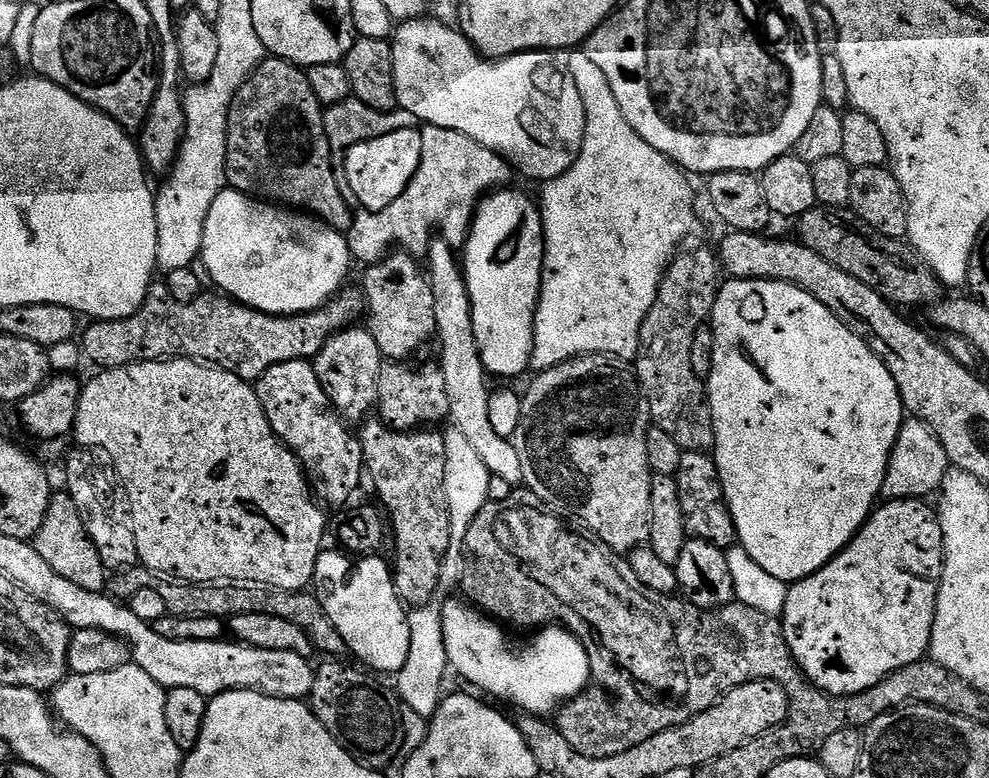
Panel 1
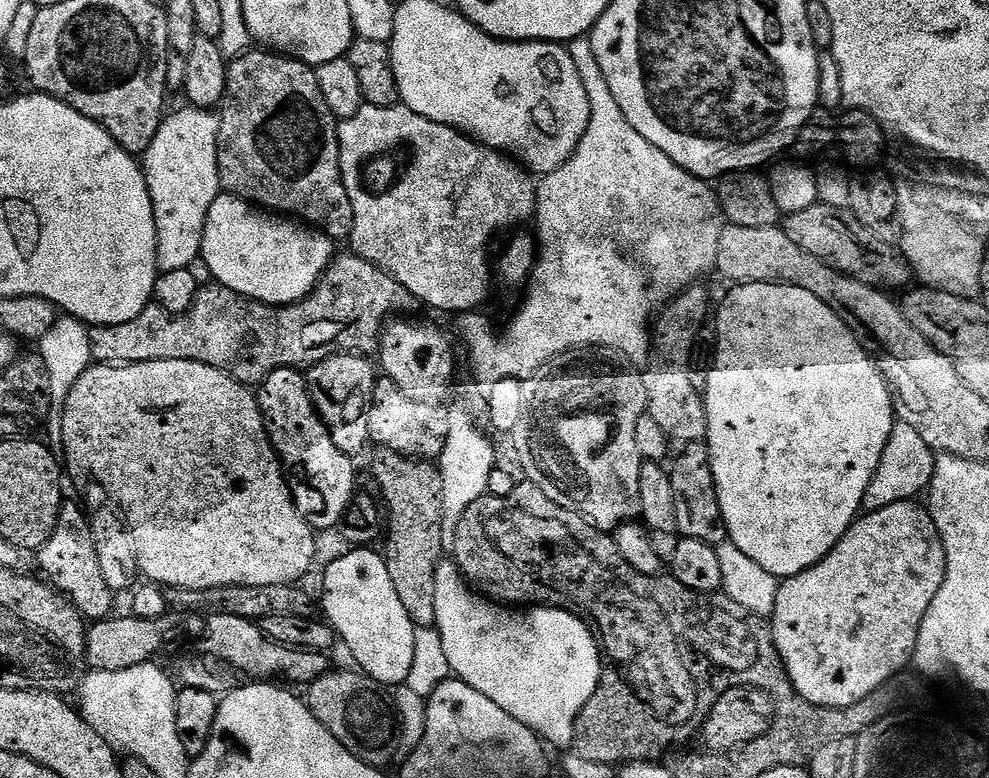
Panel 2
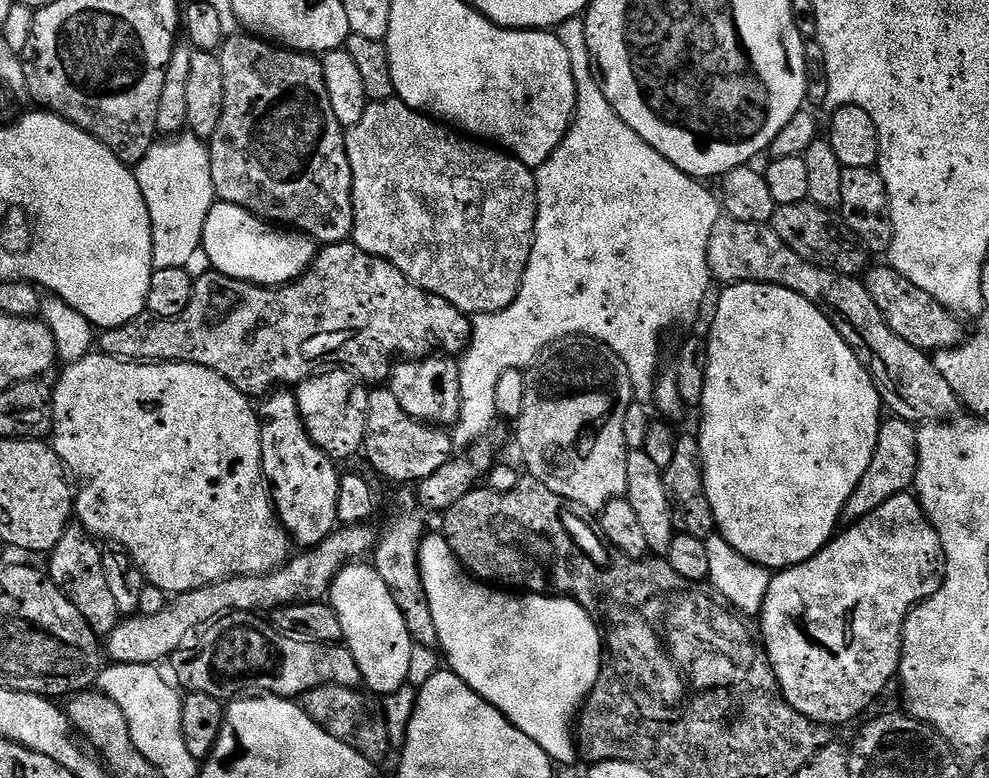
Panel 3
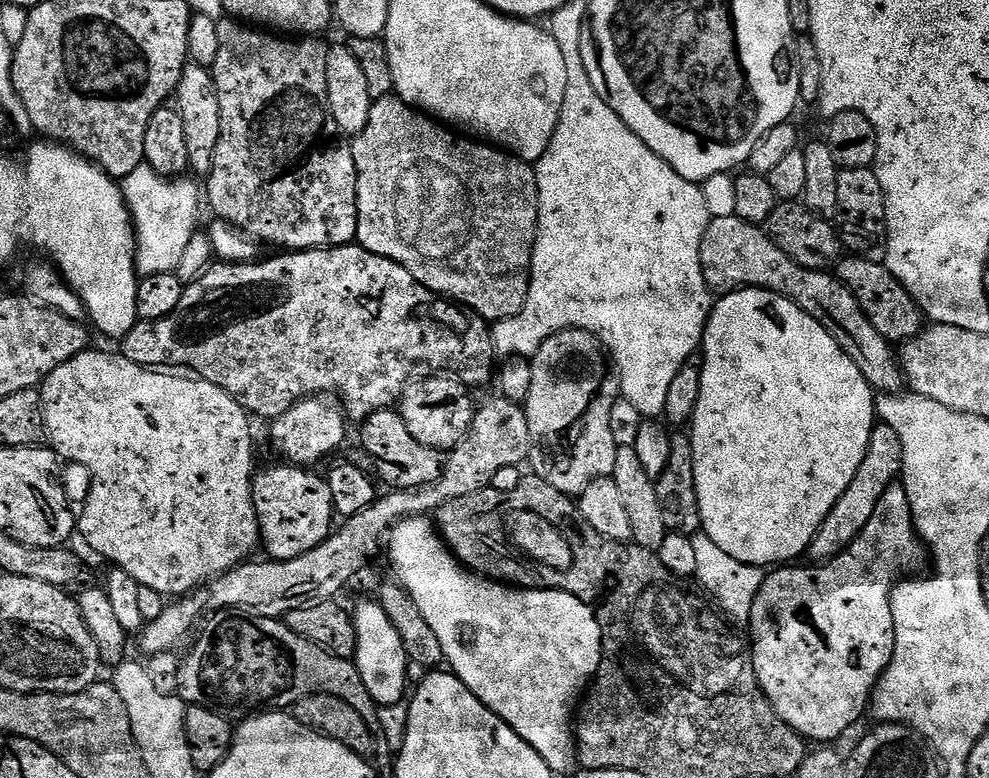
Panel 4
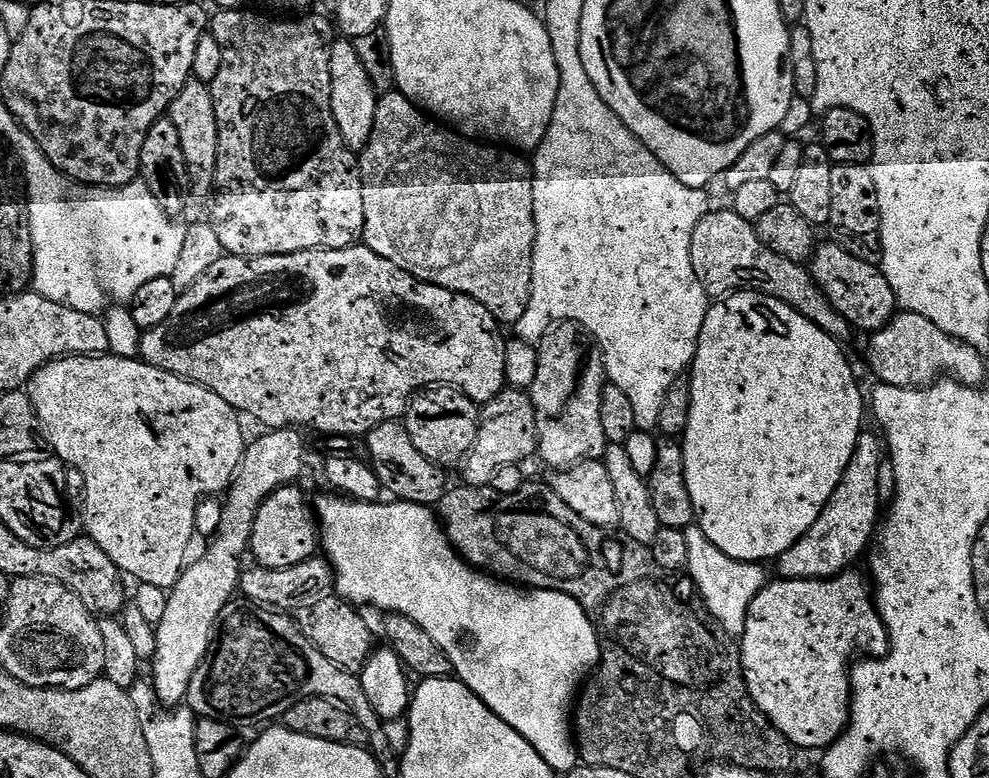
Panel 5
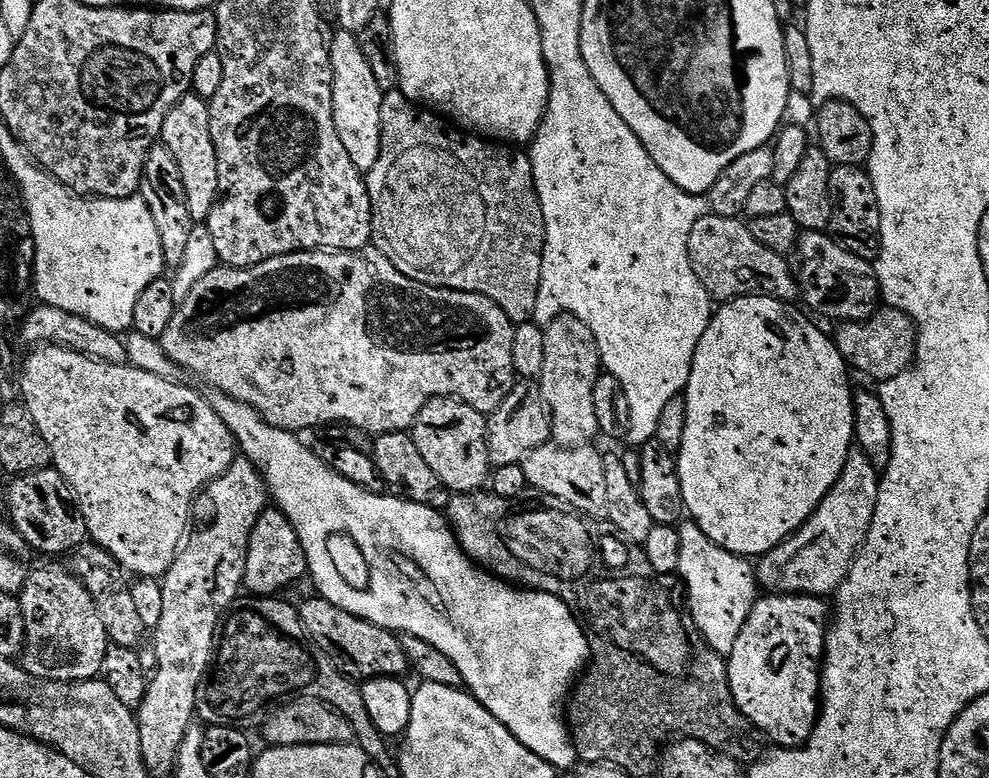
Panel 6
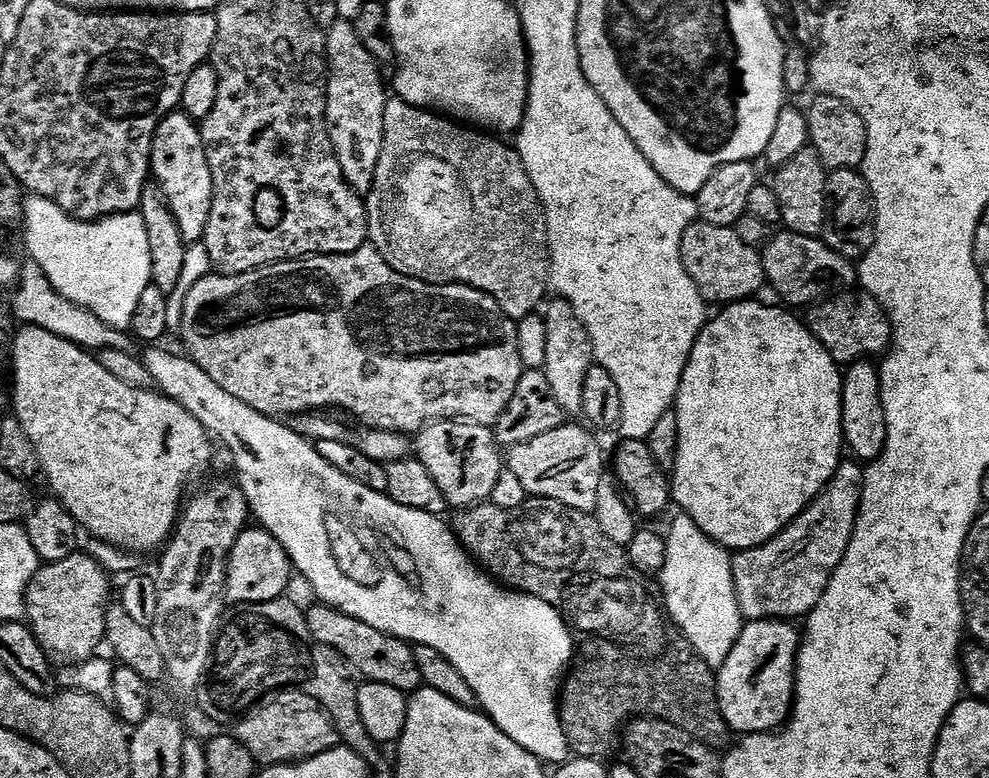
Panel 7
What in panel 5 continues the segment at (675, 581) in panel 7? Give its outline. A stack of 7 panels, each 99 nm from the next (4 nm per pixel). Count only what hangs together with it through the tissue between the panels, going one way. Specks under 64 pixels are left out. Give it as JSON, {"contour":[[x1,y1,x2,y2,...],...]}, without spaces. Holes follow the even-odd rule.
{"contour":[[698,526,685,528,683,531,686,534,686,546,690,553,686,572,687,575,692,575,692,580,696,583,696,588,700,591,709,614,733,638,743,636,750,602,754,602,754,598,762,591,766,583,765,565,760,562,735,560,722,554,722,550,718,550,718,546,714,546,714,542,710,542,710,538,706,538,706,534]]}

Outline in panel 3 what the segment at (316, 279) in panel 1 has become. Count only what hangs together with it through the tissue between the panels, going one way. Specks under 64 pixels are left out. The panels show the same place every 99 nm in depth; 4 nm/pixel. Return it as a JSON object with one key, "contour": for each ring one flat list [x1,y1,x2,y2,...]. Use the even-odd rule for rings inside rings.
{"contour":[[217,202,208,211,204,227,204,253,223,276,265,288,278,288,303,276,315,260,317,241,295,231,260,220,240,206]]}

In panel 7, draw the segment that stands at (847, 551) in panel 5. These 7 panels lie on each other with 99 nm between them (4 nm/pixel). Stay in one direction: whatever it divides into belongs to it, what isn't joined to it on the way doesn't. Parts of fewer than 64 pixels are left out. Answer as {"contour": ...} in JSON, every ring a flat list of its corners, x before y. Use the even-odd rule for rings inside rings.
{"contour":[[845,459,805,512,790,522,774,539,732,556,732,573,738,606,745,621,787,620,807,617,814,611,826,586,838,570,860,513,864,468,855,459]]}

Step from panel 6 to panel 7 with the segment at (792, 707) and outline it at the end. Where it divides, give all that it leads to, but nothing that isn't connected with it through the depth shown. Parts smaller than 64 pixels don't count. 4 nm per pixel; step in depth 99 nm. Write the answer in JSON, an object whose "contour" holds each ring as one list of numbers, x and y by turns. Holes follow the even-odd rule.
{"contour":[[749,620,740,632,730,658,716,672,716,689,722,718,726,718,733,733,775,732,788,723,792,701,796,699,796,655,800,653,802,632,787,620]]}

